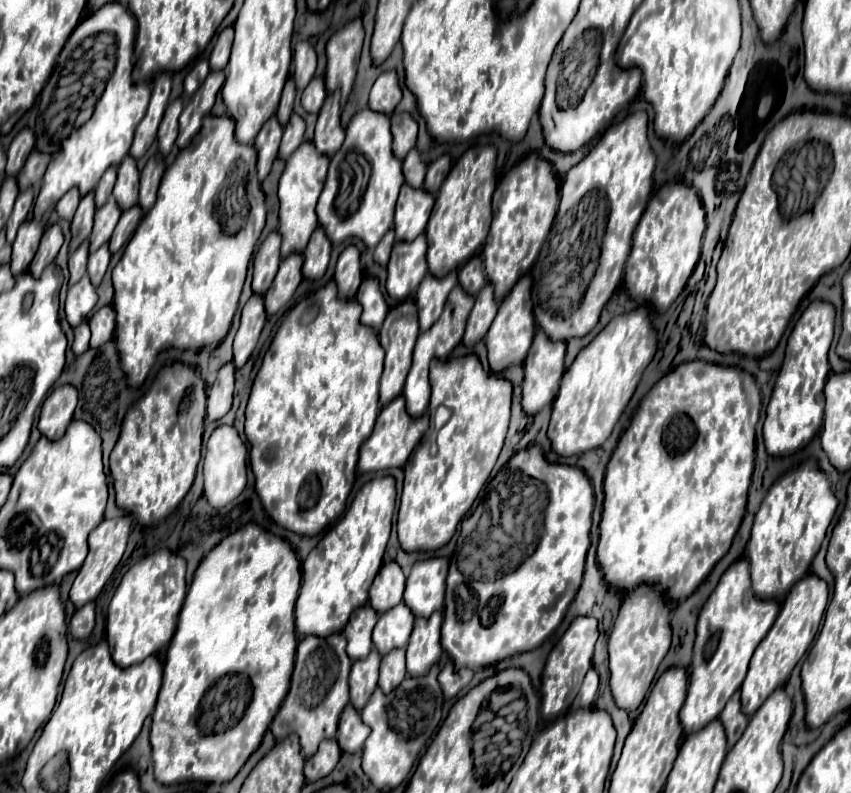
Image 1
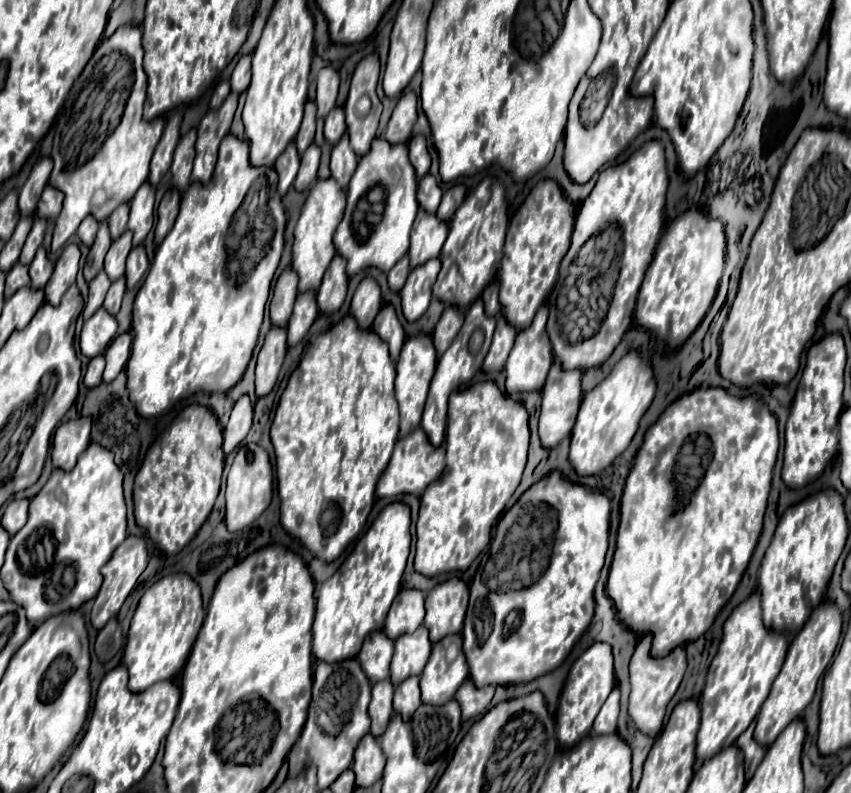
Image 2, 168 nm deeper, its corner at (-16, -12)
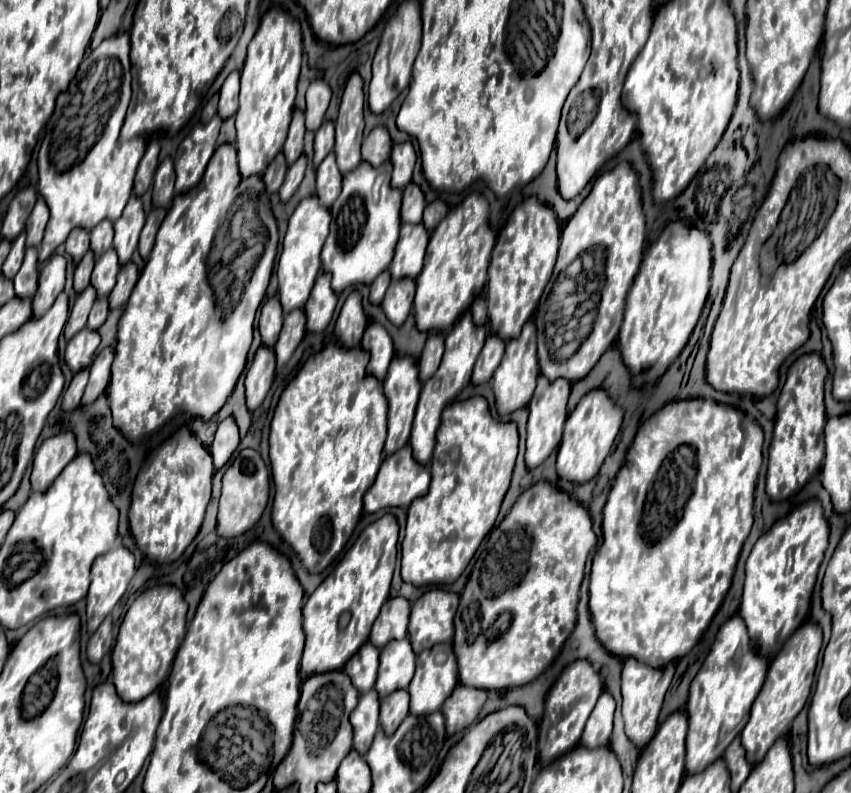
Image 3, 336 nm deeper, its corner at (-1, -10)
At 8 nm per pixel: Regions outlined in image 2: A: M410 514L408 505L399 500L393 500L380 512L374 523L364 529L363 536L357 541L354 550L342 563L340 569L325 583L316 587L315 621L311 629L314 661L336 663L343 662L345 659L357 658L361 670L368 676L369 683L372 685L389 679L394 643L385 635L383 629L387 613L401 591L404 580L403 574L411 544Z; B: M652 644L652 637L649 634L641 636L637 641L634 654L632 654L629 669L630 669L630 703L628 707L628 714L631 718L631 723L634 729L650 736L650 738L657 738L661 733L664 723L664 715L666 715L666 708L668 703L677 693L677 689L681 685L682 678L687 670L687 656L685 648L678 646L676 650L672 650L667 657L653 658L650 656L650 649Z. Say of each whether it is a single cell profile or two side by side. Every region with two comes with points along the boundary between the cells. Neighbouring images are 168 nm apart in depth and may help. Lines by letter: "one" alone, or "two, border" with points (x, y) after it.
A: two, border (382, 630), (376, 630), (363, 641), (356, 655), (357, 657)
B: one

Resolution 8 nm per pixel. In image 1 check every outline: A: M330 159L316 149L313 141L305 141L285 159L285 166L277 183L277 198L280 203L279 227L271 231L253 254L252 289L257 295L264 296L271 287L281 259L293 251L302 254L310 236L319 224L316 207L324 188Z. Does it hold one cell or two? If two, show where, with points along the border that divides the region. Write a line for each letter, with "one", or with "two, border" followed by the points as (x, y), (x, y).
A: two, border (277, 229), (280, 235), (280, 255), (282, 257)

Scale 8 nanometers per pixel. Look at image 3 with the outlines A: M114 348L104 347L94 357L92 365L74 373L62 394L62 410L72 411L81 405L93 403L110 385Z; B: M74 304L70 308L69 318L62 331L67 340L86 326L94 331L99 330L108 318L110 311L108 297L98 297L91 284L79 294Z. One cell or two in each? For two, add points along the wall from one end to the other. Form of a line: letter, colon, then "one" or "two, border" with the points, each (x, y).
A: two, border (88, 368), (88, 379), (81, 397), (82, 404)
B: two, border (98, 297), (89, 310), (86, 321), (87, 325)

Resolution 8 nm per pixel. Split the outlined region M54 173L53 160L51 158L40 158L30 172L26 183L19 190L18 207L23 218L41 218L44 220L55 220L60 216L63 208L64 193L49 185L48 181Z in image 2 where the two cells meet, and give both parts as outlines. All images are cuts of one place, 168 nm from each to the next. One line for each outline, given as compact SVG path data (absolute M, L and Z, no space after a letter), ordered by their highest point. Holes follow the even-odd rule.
M40 158L33 166L30 177L19 190L18 207L23 218L35 218L38 202L44 188L49 185L52 173L54 166L51 158Z
M51 185L44 188L40 202L38 202L35 217L44 220L55 220L60 216L63 208L64 193Z

